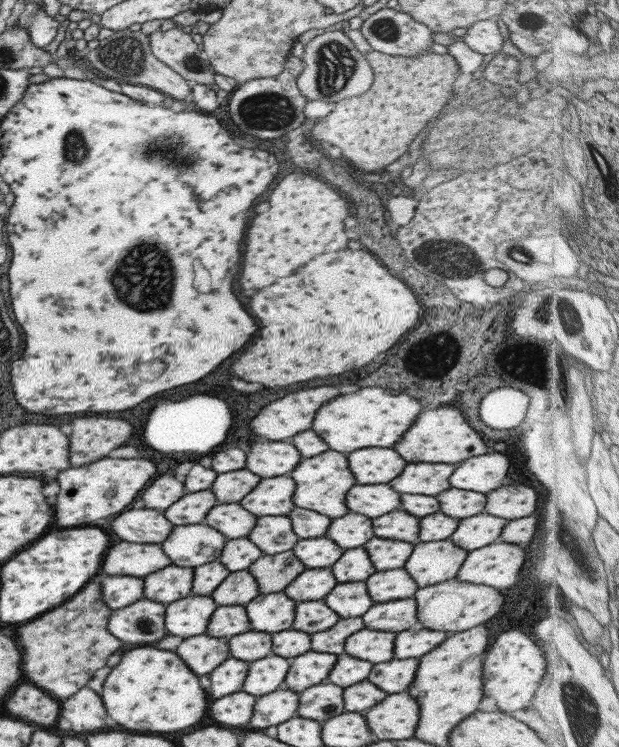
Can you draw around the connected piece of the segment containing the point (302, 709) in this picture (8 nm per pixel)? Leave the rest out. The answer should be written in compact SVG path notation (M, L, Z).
M316 684L309 686L300 693L297 716L323 722L343 712L343 698L341 688L333 684Z

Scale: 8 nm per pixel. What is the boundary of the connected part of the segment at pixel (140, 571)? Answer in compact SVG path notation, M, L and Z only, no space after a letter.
M119 542L111 546L103 558L101 570L107 576L137 576L143 578L169 564L169 558L153 544Z

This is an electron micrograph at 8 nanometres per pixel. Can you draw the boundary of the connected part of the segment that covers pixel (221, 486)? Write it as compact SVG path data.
M233 470L233 472L217 474L215 482L211 484L211 492L221 504L239 502L245 494L249 494L257 486L257 482L259 478L249 470Z

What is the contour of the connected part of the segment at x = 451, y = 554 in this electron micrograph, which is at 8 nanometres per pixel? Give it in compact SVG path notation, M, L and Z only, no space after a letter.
M449 540L419 542L413 546L413 552L403 568L417 584L417 588L423 588L443 580L455 579L465 554L465 550L453 546Z

